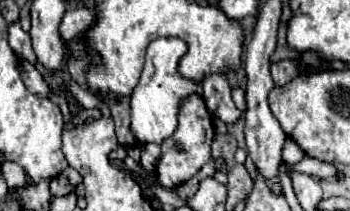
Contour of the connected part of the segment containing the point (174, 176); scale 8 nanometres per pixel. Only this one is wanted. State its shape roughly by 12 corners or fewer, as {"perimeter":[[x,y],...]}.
{"perimeter":[[202,97],[180,107],[156,165],[164,189],[210,159],[214,125]]}

